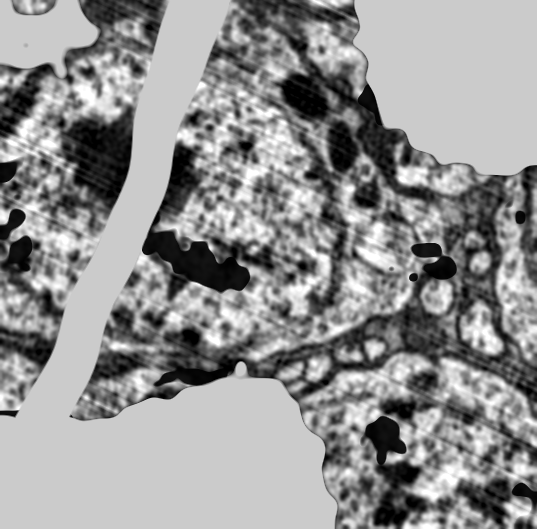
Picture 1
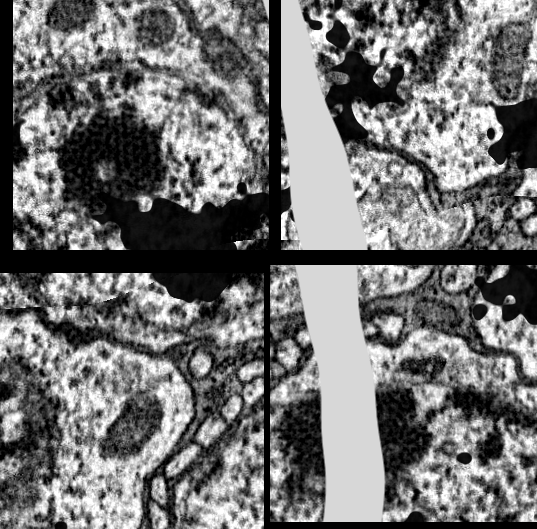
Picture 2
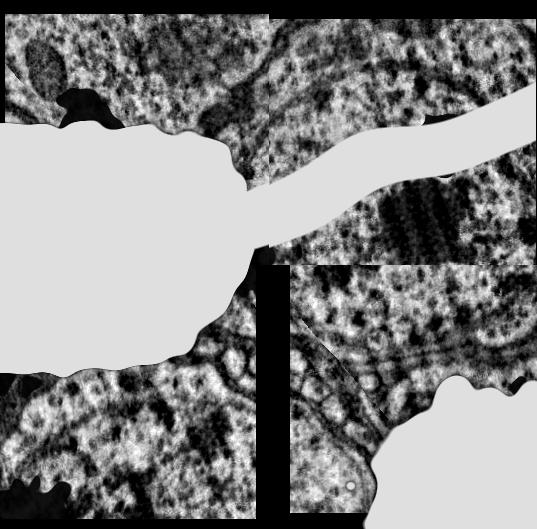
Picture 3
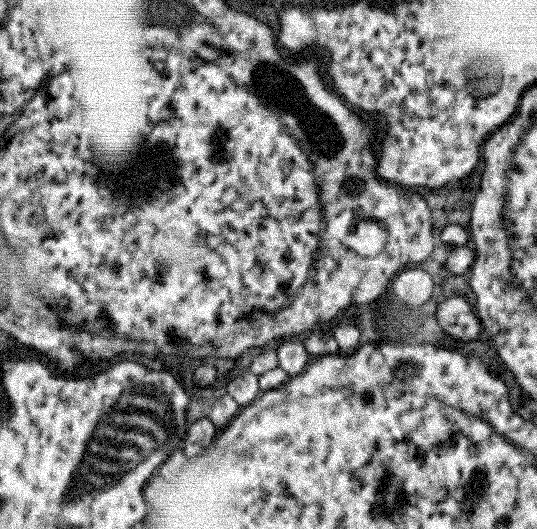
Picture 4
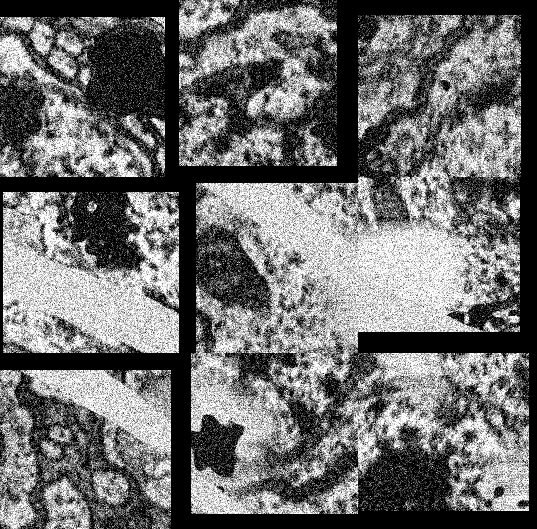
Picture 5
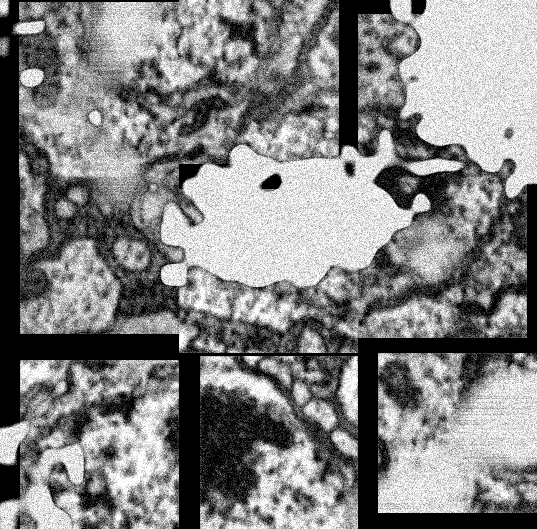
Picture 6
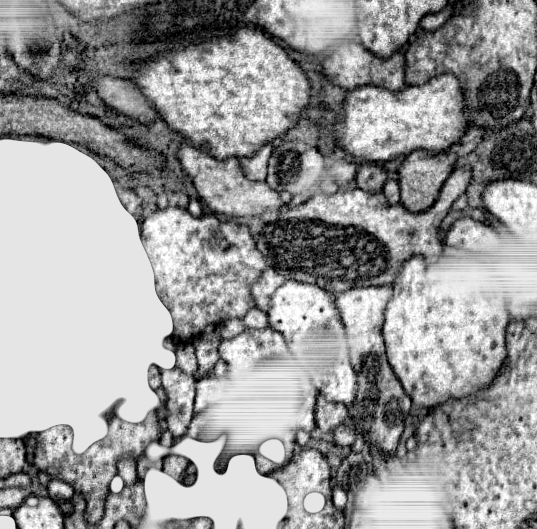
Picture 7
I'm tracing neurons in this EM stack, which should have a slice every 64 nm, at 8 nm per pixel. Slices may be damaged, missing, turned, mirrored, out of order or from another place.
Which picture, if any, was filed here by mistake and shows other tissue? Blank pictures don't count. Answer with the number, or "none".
7

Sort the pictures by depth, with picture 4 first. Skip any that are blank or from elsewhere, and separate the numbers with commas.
4, 1, 3, 5, 2, 6

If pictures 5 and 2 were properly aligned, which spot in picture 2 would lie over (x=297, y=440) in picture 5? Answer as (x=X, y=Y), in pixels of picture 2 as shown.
(x=39, y=298)

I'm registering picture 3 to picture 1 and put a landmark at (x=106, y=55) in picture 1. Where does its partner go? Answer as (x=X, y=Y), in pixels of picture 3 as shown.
(x=406, y=67)

